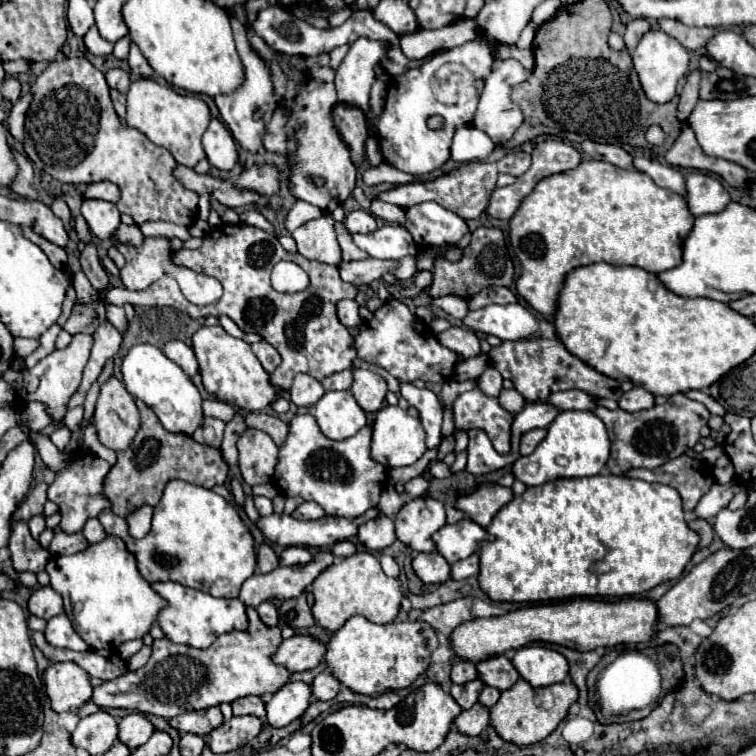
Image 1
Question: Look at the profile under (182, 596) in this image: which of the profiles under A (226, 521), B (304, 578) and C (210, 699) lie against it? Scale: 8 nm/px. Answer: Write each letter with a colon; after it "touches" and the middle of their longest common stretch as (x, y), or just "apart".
A: touches (194, 588)
B: touches (242, 602)
C: touches (214, 639)

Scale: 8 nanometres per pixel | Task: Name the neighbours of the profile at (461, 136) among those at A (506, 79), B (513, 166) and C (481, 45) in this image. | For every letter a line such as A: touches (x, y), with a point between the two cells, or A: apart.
A: touches (485, 133)
B: touches (472, 161)
C: touches (453, 136)

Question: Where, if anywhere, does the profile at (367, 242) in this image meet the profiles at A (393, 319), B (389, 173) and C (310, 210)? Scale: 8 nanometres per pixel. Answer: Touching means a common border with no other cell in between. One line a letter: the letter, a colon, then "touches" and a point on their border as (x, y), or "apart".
A: apart
B: apart
C: apart

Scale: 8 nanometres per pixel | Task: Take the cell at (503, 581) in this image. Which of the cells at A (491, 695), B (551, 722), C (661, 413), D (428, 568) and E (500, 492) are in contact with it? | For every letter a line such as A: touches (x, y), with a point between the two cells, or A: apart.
A: apart
B: apart
C: touches (613, 474)
D: apart
E: touches (498, 510)

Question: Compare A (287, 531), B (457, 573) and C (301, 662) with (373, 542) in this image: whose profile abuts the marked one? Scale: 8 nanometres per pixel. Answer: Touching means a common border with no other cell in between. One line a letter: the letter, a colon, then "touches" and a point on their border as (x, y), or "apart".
A: touches (364, 522)
B: apart
C: apart

